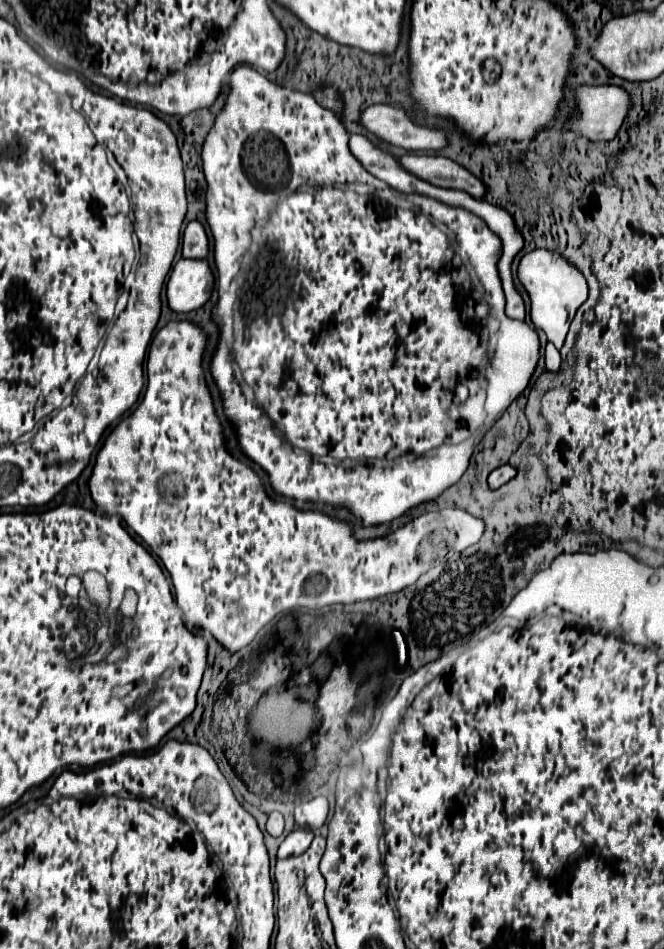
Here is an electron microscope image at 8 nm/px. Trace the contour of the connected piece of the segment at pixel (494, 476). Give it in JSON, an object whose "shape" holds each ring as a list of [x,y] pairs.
{"shape":[[[502,465],[488,475],[488,485],[490,485],[490,489],[498,489],[504,483],[508,483],[510,479],[514,479],[514,475],[516,475],[516,469],[512,465]]]}

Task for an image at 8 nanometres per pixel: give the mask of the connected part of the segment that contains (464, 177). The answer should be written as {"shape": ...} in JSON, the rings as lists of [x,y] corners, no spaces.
{"shape":[[[404,155],[402,159],[398,159],[400,165],[416,175],[422,181],[428,181],[436,187],[444,187],[444,189],[458,189],[458,191],[466,191],[468,195],[480,199],[484,195],[484,185],[464,167],[460,167],[458,163],[446,159],[446,157],[428,157],[428,155]]]}

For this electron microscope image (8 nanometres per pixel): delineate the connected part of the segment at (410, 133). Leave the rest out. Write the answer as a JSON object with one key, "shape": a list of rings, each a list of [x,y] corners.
{"shape":[[[370,105],[360,113],[360,123],[376,139],[408,151],[440,149],[446,145],[442,131],[420,127],[404,109],[394,105]]]}

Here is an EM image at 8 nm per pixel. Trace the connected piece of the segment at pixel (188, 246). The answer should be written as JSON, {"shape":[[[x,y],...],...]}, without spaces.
{"shape":[[[190,221],[182,237],[182,255],[190,259],[204,259],[210,253],[210,241],[200,221]]]}

